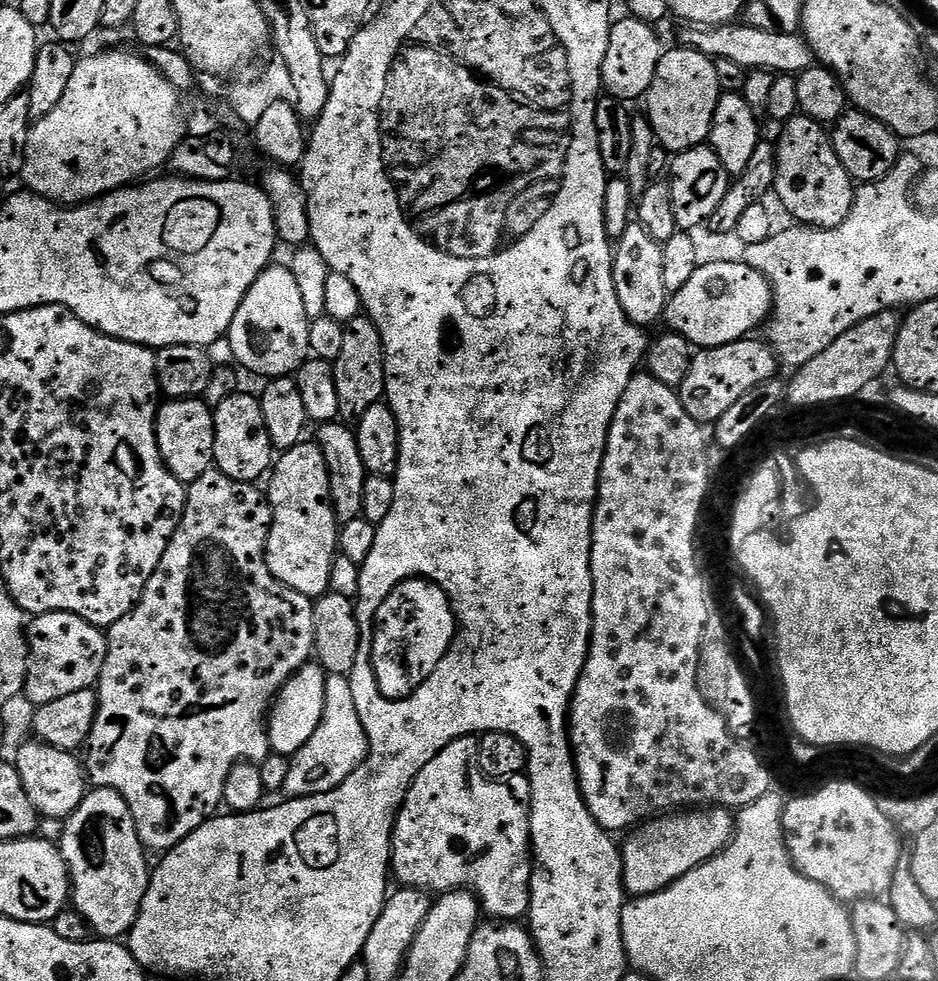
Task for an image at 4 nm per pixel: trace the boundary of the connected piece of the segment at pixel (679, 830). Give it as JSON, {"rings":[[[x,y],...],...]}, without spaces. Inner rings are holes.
{"rings":[[[719,806],[664,814],[641,823],[631,833],[633,836],[622,844],[625,893],[632,898],[649,896],[670,886],[678,878],[690,874],[690,870],[717,856],[732,841],[737,827],[733,813]]]}

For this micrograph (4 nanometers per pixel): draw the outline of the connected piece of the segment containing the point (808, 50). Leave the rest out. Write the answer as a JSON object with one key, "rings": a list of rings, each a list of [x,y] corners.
{"rings":[[[733,22],[719,26],[688,26],[679,43],[711,56],[717,62],[735,66],[741,70],[755,70],[773,74],[799,74],[813,67],[812,48],[803,35],[778,34],[770,30],[758,30],[746,22]]]}

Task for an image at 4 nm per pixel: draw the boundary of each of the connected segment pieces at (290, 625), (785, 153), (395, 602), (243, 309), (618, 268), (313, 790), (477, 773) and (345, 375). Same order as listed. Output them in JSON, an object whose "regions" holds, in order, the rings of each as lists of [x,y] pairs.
{"regions":[[[[218,470],[202,474],[202,478],[187,485],[188,501],[184,504],[180,525],[166,546],[166,554],[162,554],[162,562],[158,562],[158,570],[154,570],[150,582],[146,582],[146,590],[136,608],[106,632],[108,653],[98,681],[100,705],[86,745],[86,776],[95,787],[113,788],[115,792],[122,794],[122,798],[130,806],[138,838],[144,843],[145,849],[153,853],[156,851],[156,854],[167,852],[221,811],[226,778],[237,764],[263,762],[269,757],[266,717],[285,682],[314,656],[316,610],[313,601],[298,594],[298,590],[278,582],[278,578],[270,574],[264,549],[268,547],[268,532],[272,528],[272,507],[268,505],[267,495],[261,489],[259,492],[256,487],[255,483],[238,482]]],[[[803,114],[793,116],[781,128],[784,129],[780,132],[780,141],[776,144],[774,155],[774,196],[796,219],[793,221],[817,230],[837,228],[846,222],[850,214],[856,188],[846,166],[838,162],[829,129]]],[[[406,578],[394,588],[376,612],[372,660],[376,688],[390,701],[410,697],[437,669],[455,639],[458,621],[448,595],[423,578]]],[[[276,262],[269,263],[262,269],[254,286],[246,290],[246,298],[238,306],[238,314],[234,314],[234,322],[230,322],[226,339],[228,347],[232,350],[232,359],[238,365],[241,364],[248,372],[263,378],[275,378],[277,376],[292,376],[300,371],[308,359],[310,359],[310,321],[306,314],[306,306],[302,302],[302,293],[298,290],[298,282],[294,278],[291,267],[284,268]]],[[[638,222],[629,223],[614,244],[614,290],[618,290],[618,302],[622,302],[626,318],[630,318],[630,322],[634,322],[640,330],[648,330],[651,324],[660,324],[665,319],[670,294],[666,290],[666,261],[662,258],[663,253],[663,244],[659,244]]],[[[329,675],[326,688],[326,704],[323,706],[322,721],[314,730],[306,746],[290,760],[290,774],[286,774],[283,795],[288,798],[326,794],[362,766],[368,756],[368,739],[361,718],[358,717],[357,703],[354,702],[351,679],[348,676]]],[[[464,736],[461,740],[455,740],[446,750],[442,750],[412,779],[412,785],[408,791],[408,796],[404,800],[404,805],[400,807],[400,812],[396,816],[396,828],[392,832],[392,866],[391,871],[400,879],[401,885],[409,888],[419,888],[427,890],[432,894],[443,894],[445,892],[455,892],[457,890],[471,890],[476,899],[480,902],[480,907],[489,917],[495,918],[500,922],[516,922],[521,918],[527,917],[528,907],[530,906],[532,870],[534,867],[534,853],[532,850],[532,835],[530,834],[530,782],[527,775],[521,774],[513,776],[511,780],[491,780],[485,776],[480,763],[478,754],[480,745],[476,736]]],[[[367,315],[356,316],[349,324],[344,325],[344,329],[344,349],[334,361],[334,386],[338,386],[340,416],[345,421],[355,422],[362,418],[362,414],[366,414],[366,410],[370,410],[370,406],[385,399],[384,343],[378,326]]]]}

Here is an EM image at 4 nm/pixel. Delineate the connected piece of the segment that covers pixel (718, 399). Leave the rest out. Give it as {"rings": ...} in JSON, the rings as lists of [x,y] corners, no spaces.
{"rings":[[[745,338],[728,345],[701,348],[693,355],[690,374],[686,374],[686,382],[682,382],[678,389],[682,406],[690,418],[705,426],[715,425],[716,420],[722,418],[734,402],[738,402],[738,398],[750,394],[750,390],[777,375],[778,361],[772,345],[763,339],[754,339]]]}

